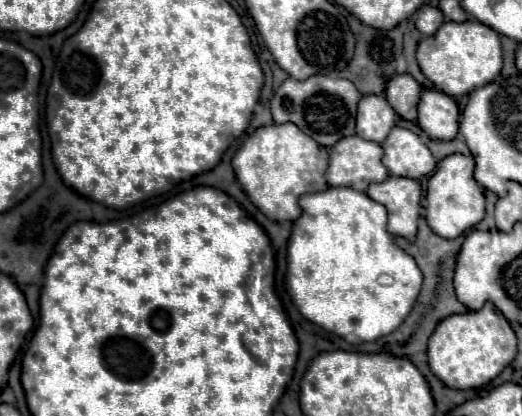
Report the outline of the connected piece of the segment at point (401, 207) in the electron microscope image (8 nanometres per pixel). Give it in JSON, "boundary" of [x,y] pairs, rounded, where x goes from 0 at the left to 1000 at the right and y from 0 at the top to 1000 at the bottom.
{"boundary":[[[745,423],[738,438],[707,442],[703,471],[741,500],[745,563],[795,577],[807,495],[807,442],[799,433]]]}

